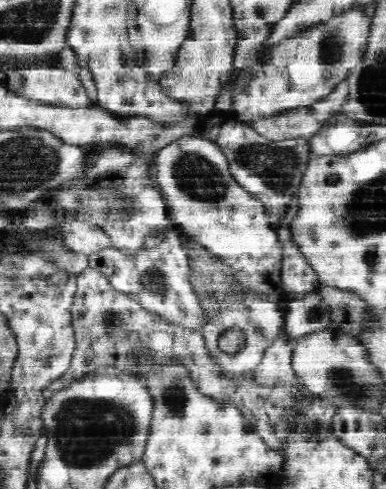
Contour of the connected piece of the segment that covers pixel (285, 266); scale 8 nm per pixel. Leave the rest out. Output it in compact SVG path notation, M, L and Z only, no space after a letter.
M293 239L284 243L282 259L282 278L286 282L286 289L294 290L294 297L303 297L308 290L320 289L321 285L316 279L305 256L298 250Z

